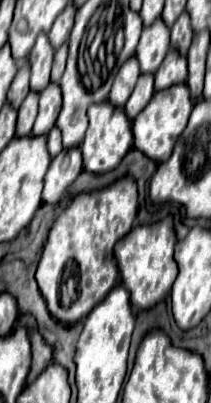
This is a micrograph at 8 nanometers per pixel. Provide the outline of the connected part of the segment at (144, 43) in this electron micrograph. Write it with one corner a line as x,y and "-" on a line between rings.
159,18
159,22
153,22
151,26
143,28
143,34
139,40
135,56
141,64
141,72
155,74
155,70
163,62
167,50
169,50
169,28

